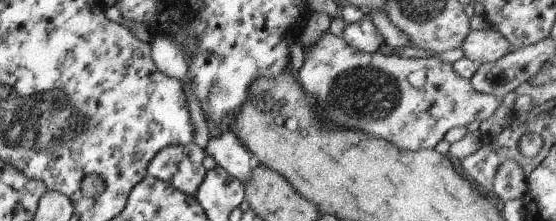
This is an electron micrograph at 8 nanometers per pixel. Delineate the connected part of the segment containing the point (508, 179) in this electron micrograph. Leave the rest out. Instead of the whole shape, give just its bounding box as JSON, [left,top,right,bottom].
[492,158,525,203]

